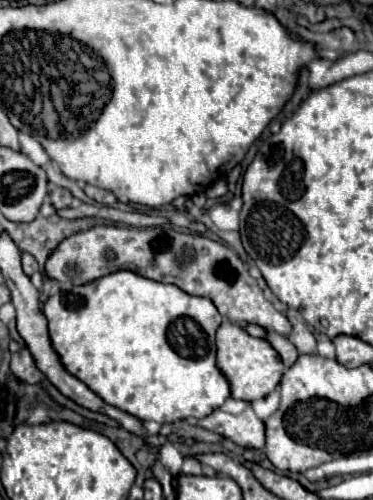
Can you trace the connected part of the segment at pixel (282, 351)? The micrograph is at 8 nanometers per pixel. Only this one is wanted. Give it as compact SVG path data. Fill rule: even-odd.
M267 331L267 337L265 337L265 339L267 339L267 341L273 345L273 349L281 355L281 359L283 359L283 363L285 363L287 367L291 367L291 365L297 361L299 353L297 353L295 345L289 343L287 337L283 337L283 335L275 333L275 331Z

